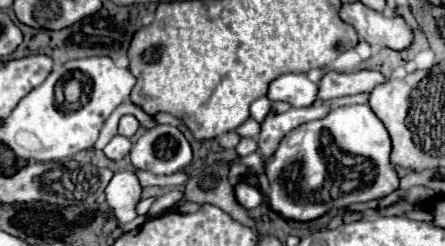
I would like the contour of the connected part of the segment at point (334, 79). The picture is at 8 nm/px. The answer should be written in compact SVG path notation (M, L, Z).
M330 71L320 81L318 99L328 101L328 99L336 99L336 97L346 97L346 95L370 93L376 85L380 85L384 81L386 81L384 75L378 71L356 71L356 73Z

